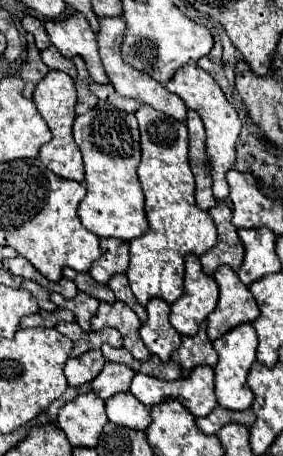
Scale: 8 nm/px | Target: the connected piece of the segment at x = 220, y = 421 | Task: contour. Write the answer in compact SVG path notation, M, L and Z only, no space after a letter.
M215 407L207 417L197 419L197 427L207 435L215 435L227 423L241 423L241 425L251 427L253 421L255 421L255 413L251 409L247 409L247 411L227 411L223 407Z

